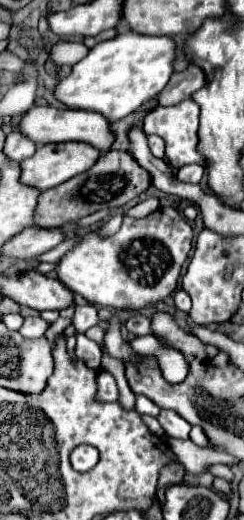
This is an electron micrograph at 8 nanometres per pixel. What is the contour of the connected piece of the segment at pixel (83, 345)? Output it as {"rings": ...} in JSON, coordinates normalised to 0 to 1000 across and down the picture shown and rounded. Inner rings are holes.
{"rings":[[[283,625],[266,638],[270,646],[303,644],[311,650],[307,681],[332,696],[348,696],[348,704],[365,712],[389,712],[389,715],[414,715],[414,669],[398,662],[381,662],[357,646],[311,640],[299,625]]]}

